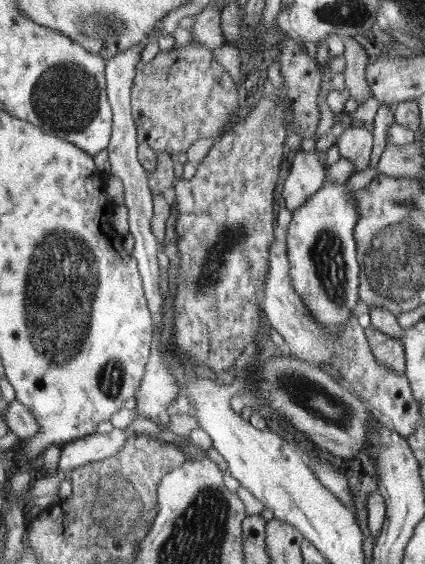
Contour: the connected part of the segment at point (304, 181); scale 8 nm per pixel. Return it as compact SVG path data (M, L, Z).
M303 150L296 152L282 190L286 208L290 212L306 203L324 184L326 169L315 152Z

